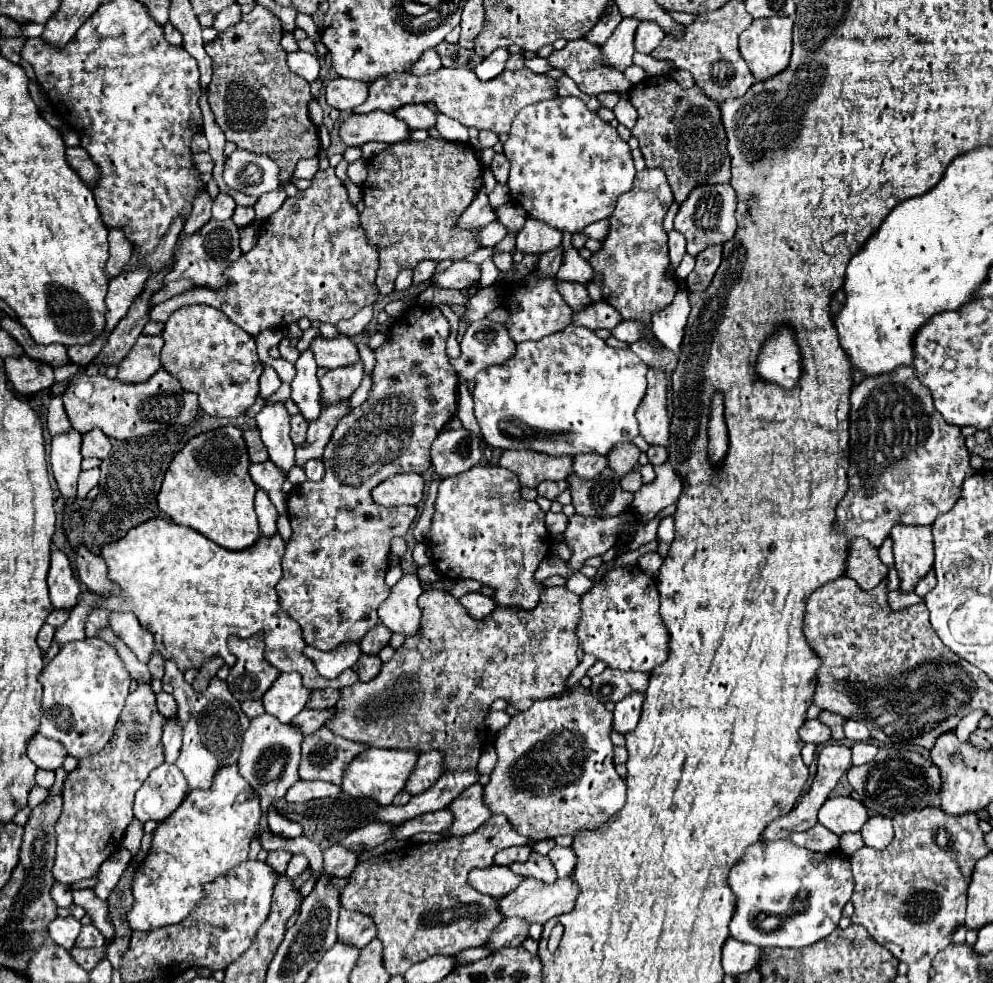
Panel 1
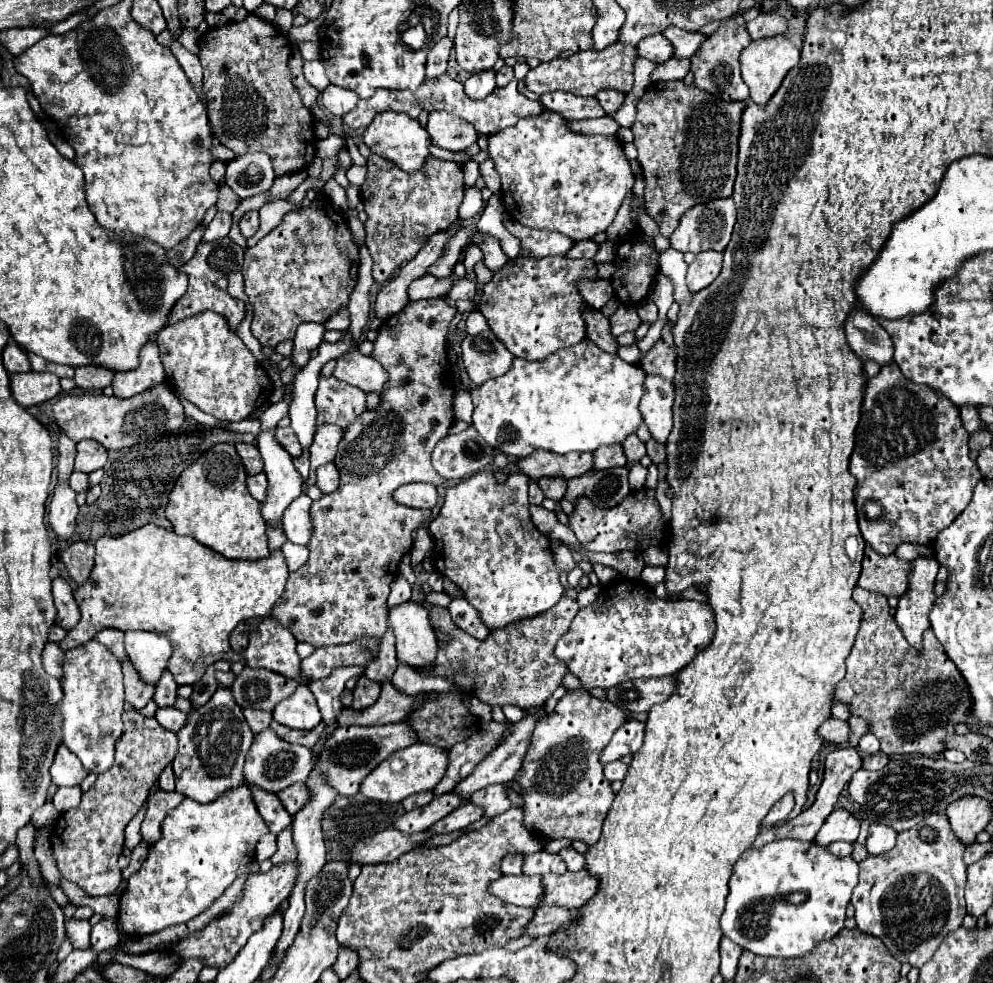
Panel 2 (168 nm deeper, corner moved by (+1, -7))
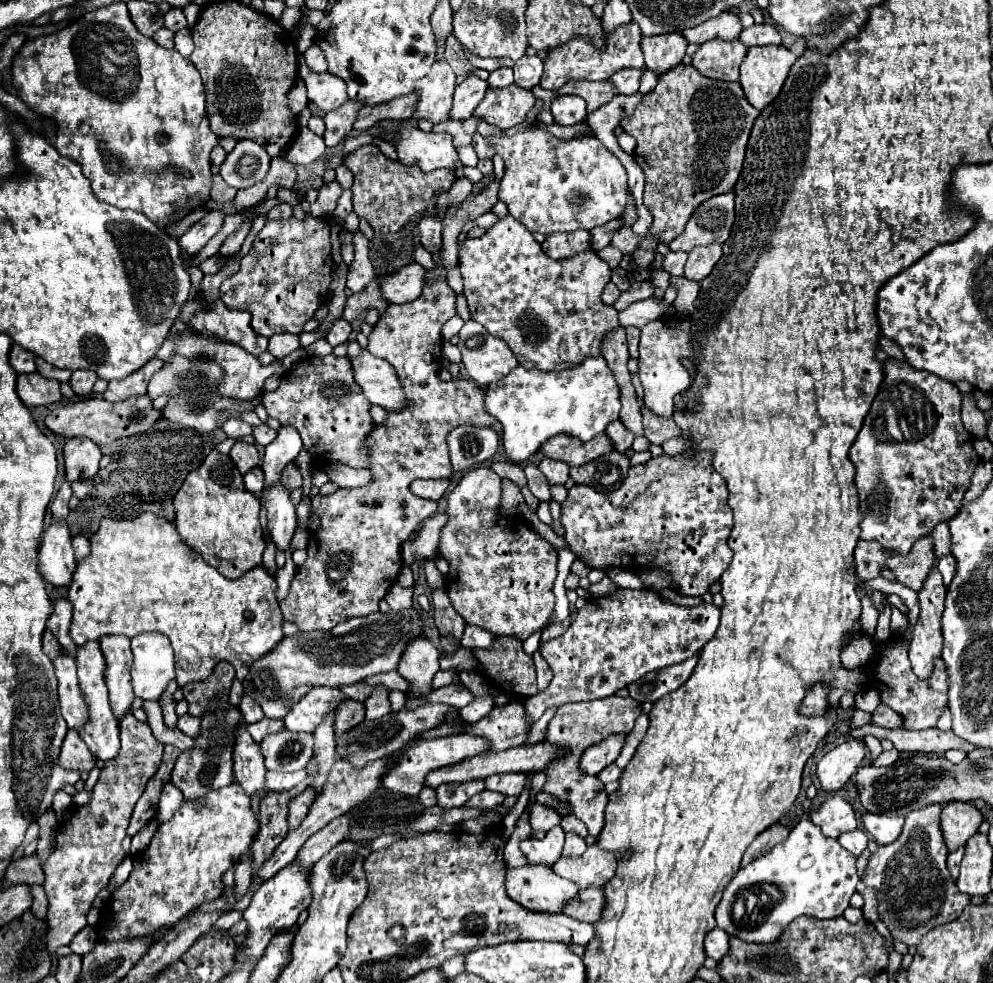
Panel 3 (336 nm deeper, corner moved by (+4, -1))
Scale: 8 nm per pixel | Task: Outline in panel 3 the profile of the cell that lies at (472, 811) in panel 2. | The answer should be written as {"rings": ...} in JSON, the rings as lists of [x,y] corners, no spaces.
{"rings":[[[483,790],[481,794],[475,794],[467,806],[473,806],[473,808],[495,808],[499,804],[503,804],[505,796],[501,792],[491,792],[491,790]]]}

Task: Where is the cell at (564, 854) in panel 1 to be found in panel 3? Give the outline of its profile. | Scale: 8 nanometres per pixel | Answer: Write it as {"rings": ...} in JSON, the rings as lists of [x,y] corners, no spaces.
{"rings":[[[567,832],[565,834],[565,846],[563,846],[563,856],[581,856],[585,852],[587,844],[581,836],[573,834],[573,832]]]}

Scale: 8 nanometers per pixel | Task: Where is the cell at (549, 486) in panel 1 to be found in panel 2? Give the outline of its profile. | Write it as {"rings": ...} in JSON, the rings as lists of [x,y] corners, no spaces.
{"rings":[[[540,478],[538,486],[542,488],[546,498],[552,498],[552,500],[564,498],[564,492],[566,492],[566,480],[564,478]]]}

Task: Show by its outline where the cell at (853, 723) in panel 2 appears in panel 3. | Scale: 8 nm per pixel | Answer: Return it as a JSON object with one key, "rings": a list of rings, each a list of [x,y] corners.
{"rings":[[[881,704],[873,712],[873,724],[883,726],[883,728],[901,728],[903,726],[903,718],[897,712],[893,712],[891,708],[887,708],[885,704]]]}

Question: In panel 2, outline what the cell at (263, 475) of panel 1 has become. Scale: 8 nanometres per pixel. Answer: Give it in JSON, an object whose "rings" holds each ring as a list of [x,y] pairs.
{"rings":[[[260,472],[260,474],[256,474],[256,476],[250,476],[246,482],[248,482],[250,494],[252,494],[258,502],[262,502],[262,498],[266,498],[266,486],[268,486],[266,474]]]}

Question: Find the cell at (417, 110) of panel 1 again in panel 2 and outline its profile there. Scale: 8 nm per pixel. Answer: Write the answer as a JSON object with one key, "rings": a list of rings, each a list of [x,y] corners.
{"rings":[[[444,110],[430,112],[426,130],[434,146],[440,146],[452,152],[460,152],[478,142],[478,134],[474,126],[470,126],[468,122],[462,122],[462,118],[454,118],[452,114],[446,114]]]}

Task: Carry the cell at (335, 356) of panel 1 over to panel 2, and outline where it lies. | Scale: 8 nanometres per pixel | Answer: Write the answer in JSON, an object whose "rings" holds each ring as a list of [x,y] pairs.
{"rings":[[[358,350],[336,358],[334,376],[364,392],[382,392],[382,386],[388,380],[386,370],[372,356],[364,356]]]}

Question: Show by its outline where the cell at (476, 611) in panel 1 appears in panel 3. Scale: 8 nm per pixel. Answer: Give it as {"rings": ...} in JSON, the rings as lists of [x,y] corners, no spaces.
{"rings":[[[467,624],[465,626],[465,634],[461,638],[461,644],[465,648],[469,648],[469,650],[489,650],[493,646],[493,640],[495,638],[487,630]]]}

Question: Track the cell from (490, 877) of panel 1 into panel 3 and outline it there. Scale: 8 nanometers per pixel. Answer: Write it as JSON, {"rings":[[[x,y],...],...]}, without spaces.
{"rings":[[[529,864],[507,870],[507,896],[529,912],[561,914],[569,900],[575,900],[579,886],[559,878],[551,868]]]}

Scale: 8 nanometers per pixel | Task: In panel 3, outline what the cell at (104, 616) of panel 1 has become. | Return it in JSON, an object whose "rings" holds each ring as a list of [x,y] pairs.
{"rings":[[[103,636],[99,640],[101,652],[107,664],[107,688],[115,718],[121,720],[131,712],[131,702],[135,698],[131,688],[131,642],[125,636]]]}

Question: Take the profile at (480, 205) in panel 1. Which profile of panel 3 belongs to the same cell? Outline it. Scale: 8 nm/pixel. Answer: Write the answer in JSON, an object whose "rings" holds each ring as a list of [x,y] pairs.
{"rings":[[[375,278],[363,292],[351,294],[345,302],[345,310],[343,310],[341,318],[345,318],[347,322],[353,322],[361,312],[365,312],[369,308],[375,308],[375,310],[383,312],[389,304],[381,298],[381,294],[377,290],[379,290],[379,280]]]}

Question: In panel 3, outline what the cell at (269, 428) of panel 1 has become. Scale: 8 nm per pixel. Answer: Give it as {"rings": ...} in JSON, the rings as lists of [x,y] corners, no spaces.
{"rings":[[[281,482],[263,492],[267,518],[269,518],[269,522],[267,522],[269,538],[281,552],[285,552],[285,548],[289,546],[293,532],[297,528],[297,514],[295,514],[295,506],[293,506],[289,494],[291,492]]]}

